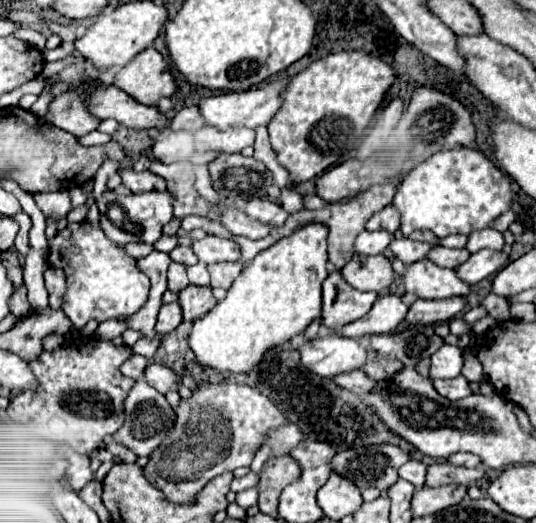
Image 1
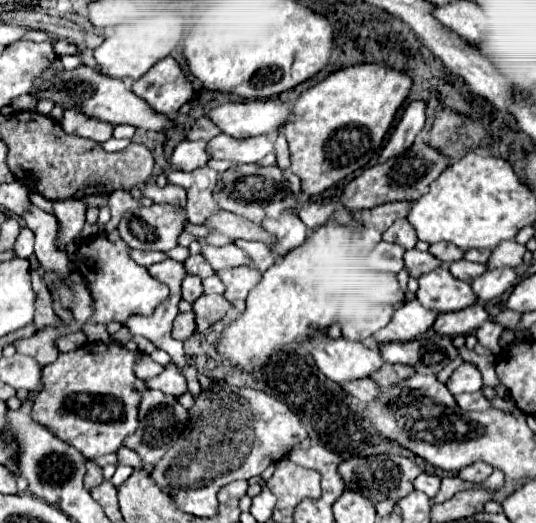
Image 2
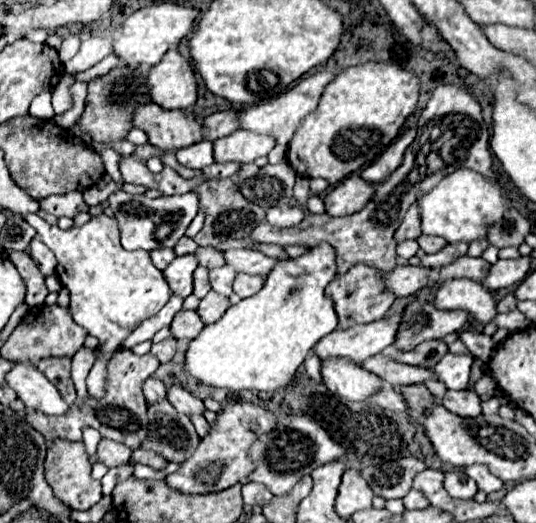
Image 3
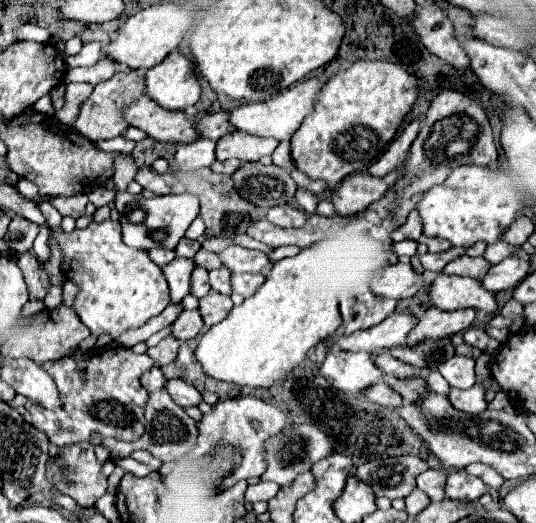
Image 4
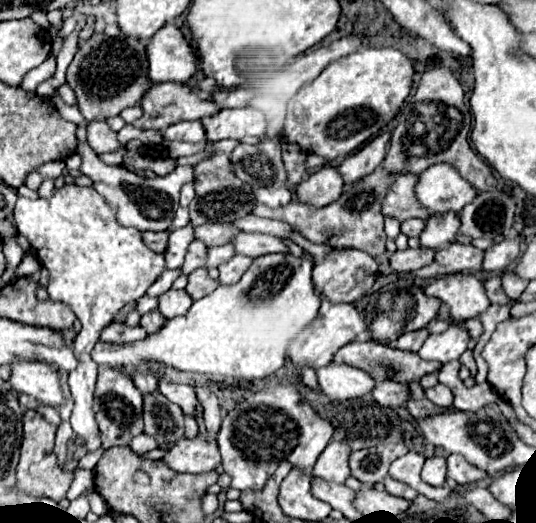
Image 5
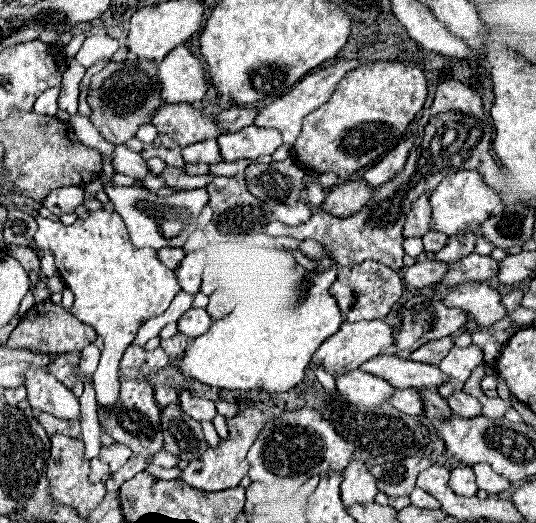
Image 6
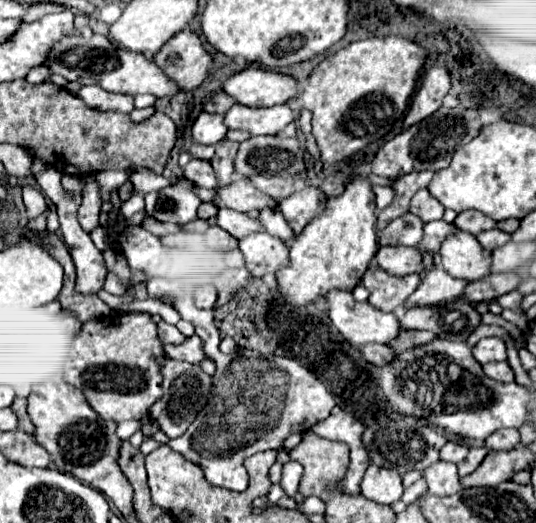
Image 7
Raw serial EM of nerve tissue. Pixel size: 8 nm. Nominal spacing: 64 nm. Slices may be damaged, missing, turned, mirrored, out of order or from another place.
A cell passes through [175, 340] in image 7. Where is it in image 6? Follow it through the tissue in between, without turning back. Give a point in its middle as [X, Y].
[166, 395]

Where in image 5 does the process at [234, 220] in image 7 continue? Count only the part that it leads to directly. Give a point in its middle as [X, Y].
[254, 245]

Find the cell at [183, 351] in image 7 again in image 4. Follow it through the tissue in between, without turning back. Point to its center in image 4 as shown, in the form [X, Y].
[185, 395]

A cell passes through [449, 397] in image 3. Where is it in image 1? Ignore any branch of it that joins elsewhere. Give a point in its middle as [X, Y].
[458, 389]

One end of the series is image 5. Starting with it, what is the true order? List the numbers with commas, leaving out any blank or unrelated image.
5, 6, 3, 4, 1, 2, 7

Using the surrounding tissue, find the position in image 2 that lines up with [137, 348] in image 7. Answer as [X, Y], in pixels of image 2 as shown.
[111, 376]

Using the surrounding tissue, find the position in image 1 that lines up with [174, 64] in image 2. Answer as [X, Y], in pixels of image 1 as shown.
[152, 57]

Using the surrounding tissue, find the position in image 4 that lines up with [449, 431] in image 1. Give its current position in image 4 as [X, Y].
[465, 443]

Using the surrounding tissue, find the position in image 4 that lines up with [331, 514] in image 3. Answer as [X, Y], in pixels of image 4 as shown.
[335, 513]

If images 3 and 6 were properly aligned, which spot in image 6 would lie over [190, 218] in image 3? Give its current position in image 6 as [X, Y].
[194, 216]

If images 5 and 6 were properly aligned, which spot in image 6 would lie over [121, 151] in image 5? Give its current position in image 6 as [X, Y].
[141, 171]

